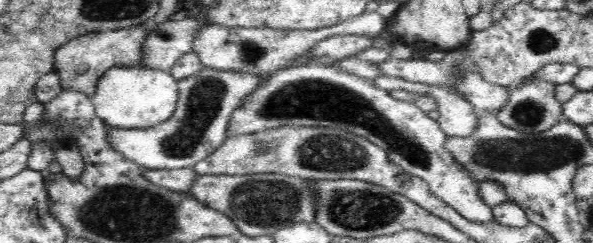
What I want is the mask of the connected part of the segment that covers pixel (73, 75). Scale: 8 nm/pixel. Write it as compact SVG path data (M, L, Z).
M143 26L129 27L117 31L95 31L80 35L69 43L58 47L53 53L53 69L59 76L61 91L71 90L91 97L96 92L98 80L112 67L135 66L141 59L141 43L145 41L148 31Z

